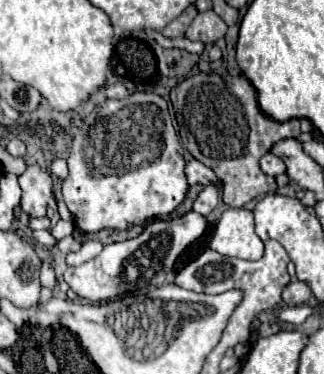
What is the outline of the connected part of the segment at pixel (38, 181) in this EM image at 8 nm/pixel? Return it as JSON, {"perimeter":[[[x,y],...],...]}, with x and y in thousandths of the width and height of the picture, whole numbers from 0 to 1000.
{"perimeter":[[[99,436],[80,457],[56,473],[68,500],[68,537],[62,553],[93,580],[136,580],[148,532],[160,527],[160,473],[123,441]]]}

